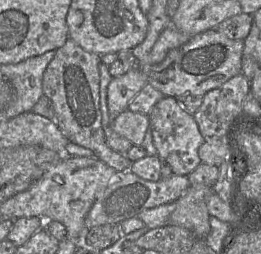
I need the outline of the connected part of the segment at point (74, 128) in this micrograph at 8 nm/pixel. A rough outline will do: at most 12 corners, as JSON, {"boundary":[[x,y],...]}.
{"boundary":[[68,38],[43,76],[69,141],[116,171],[130,169],[107,143],[100,55]]}

